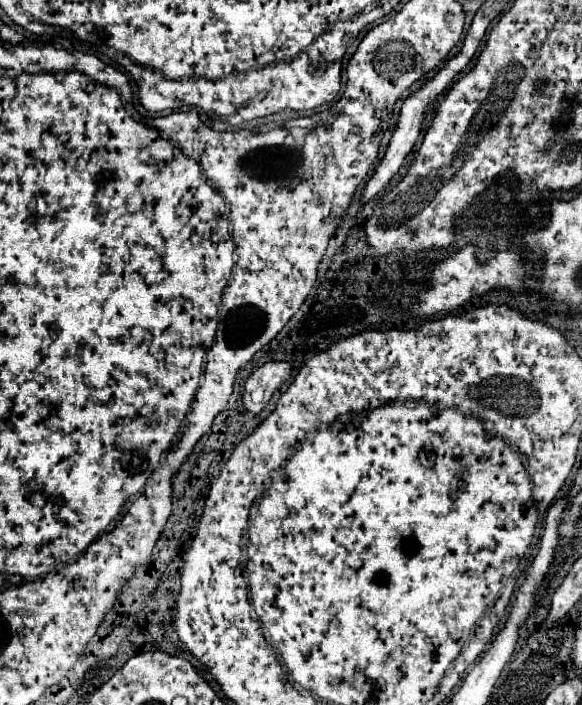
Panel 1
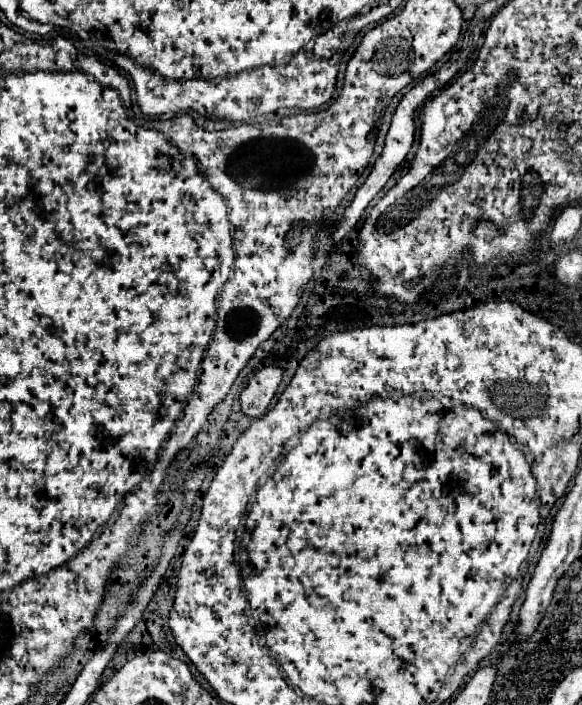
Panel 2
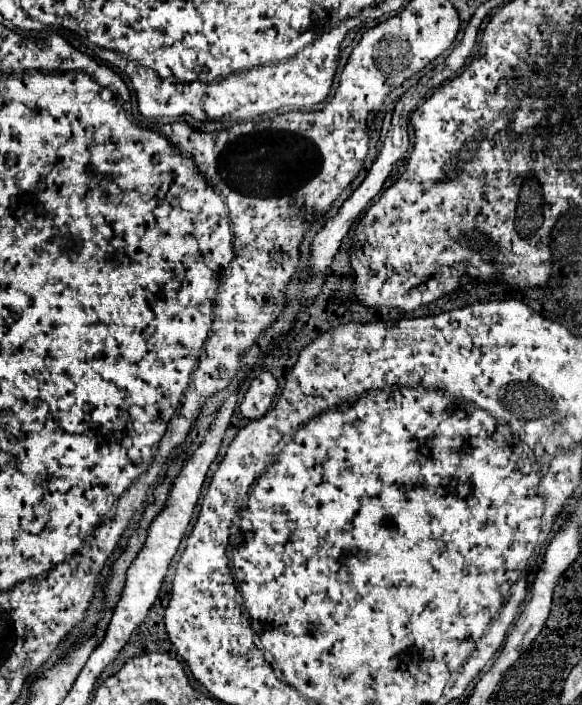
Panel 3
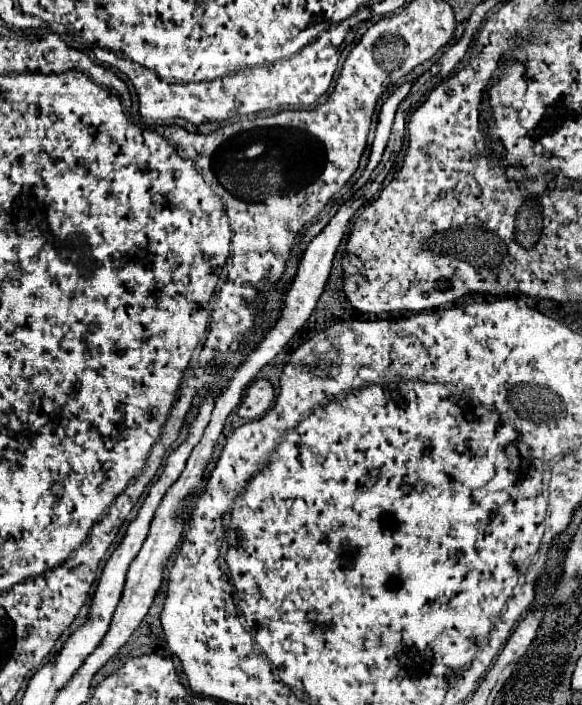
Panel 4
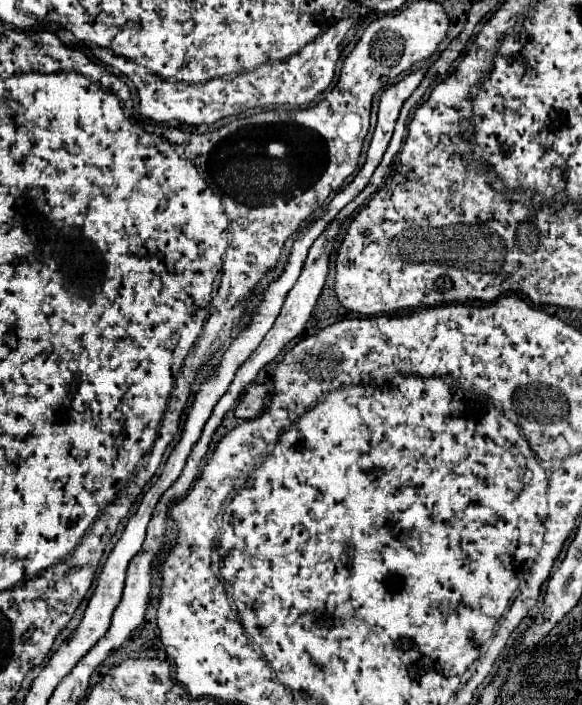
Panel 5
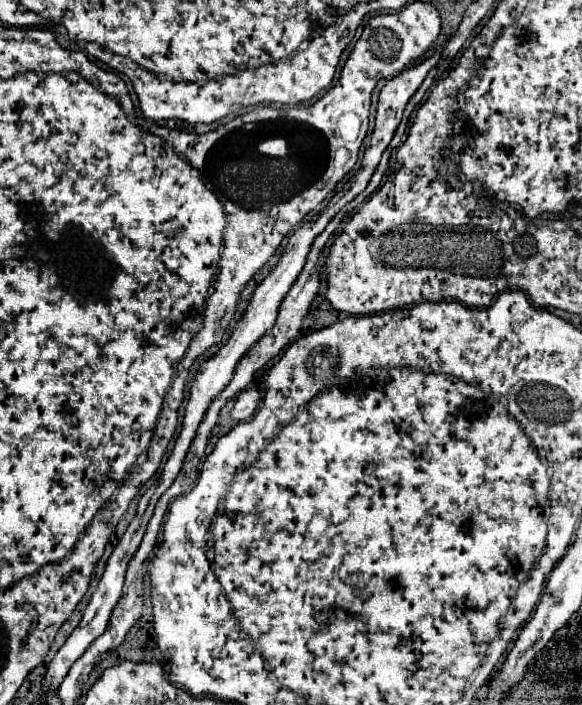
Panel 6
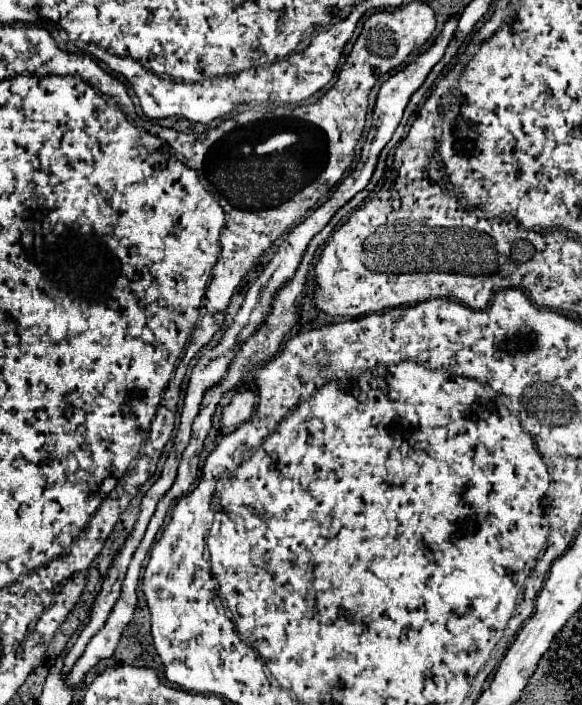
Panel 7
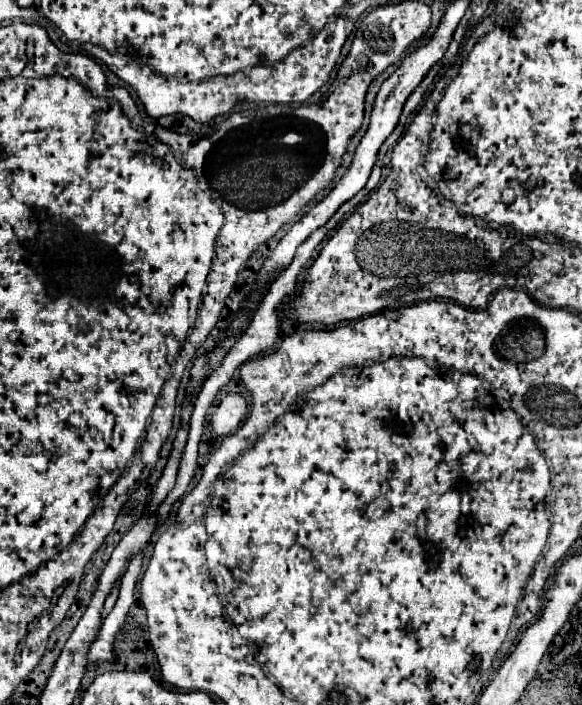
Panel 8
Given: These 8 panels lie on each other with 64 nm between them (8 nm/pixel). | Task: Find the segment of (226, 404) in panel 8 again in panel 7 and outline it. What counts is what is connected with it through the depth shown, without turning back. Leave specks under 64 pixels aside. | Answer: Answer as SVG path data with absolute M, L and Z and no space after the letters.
M250 390L236 392L230 400L230 404L224 406L224 410L222 410L222 426L228 430L234 430L240 424L244 424L252 416L254 404L256 404L256 396Z

